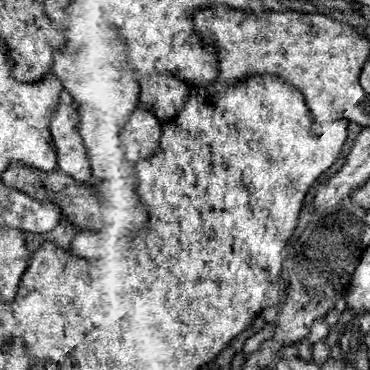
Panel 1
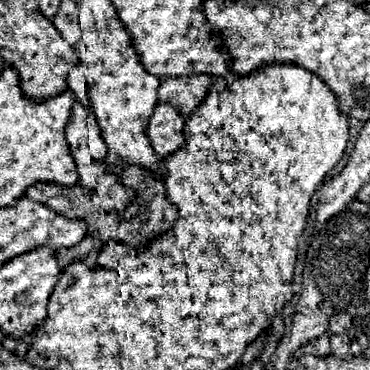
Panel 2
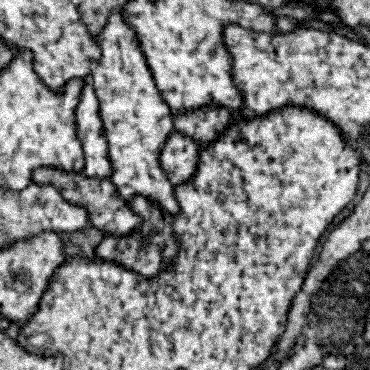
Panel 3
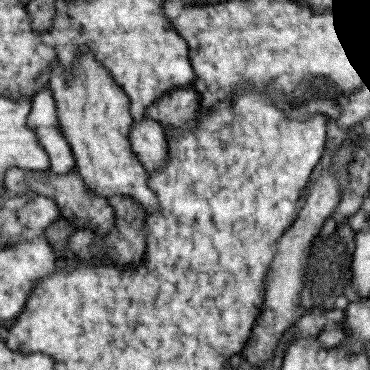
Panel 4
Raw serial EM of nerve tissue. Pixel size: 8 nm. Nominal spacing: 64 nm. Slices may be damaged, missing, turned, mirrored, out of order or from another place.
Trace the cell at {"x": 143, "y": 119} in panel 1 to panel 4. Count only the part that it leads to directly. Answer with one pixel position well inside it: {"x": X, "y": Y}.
{"x": 149, "y": 141}

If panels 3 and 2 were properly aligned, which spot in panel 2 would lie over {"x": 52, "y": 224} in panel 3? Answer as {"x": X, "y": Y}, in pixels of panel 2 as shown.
{"x": 49, "y": 242}

